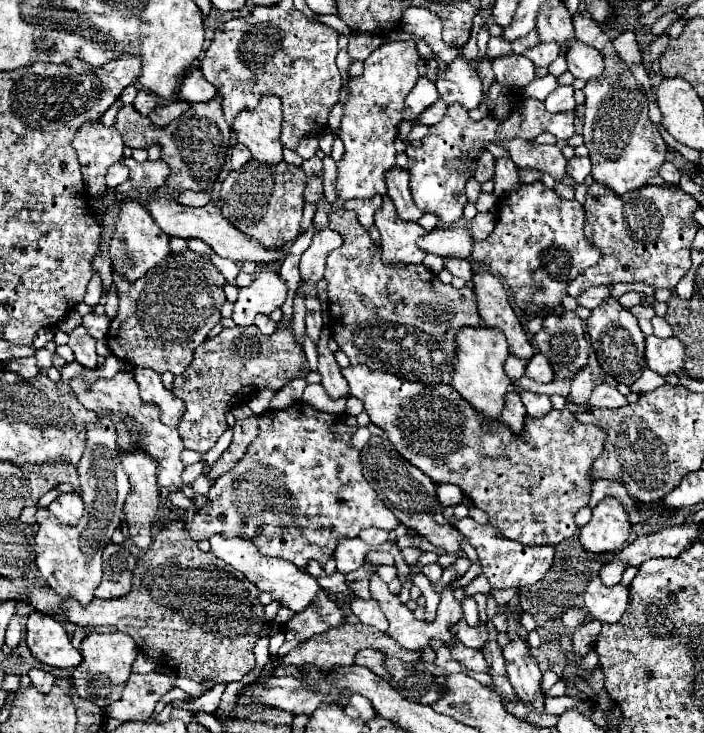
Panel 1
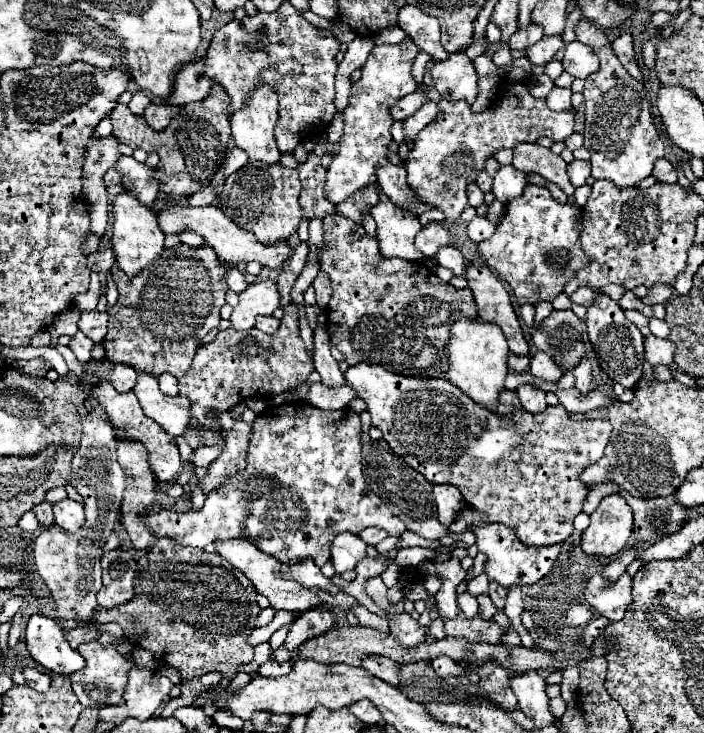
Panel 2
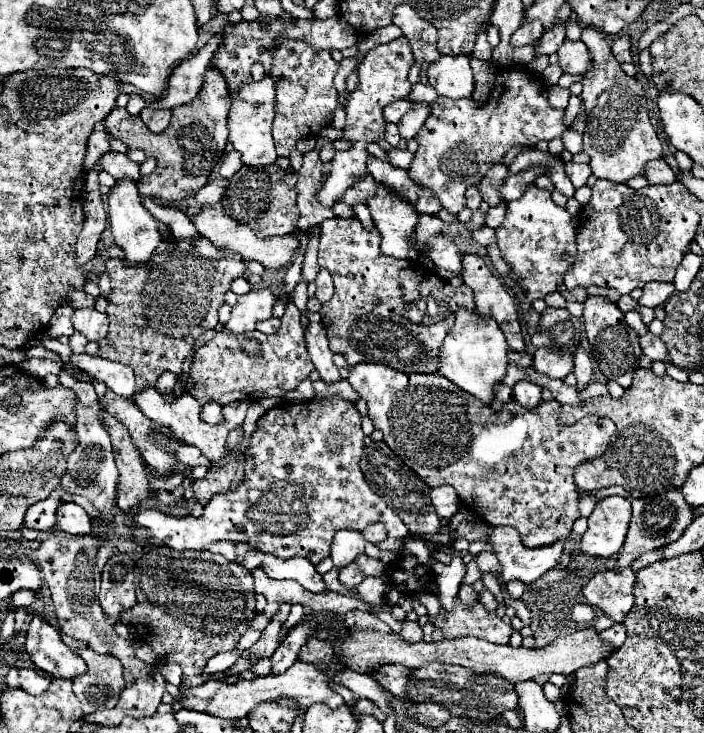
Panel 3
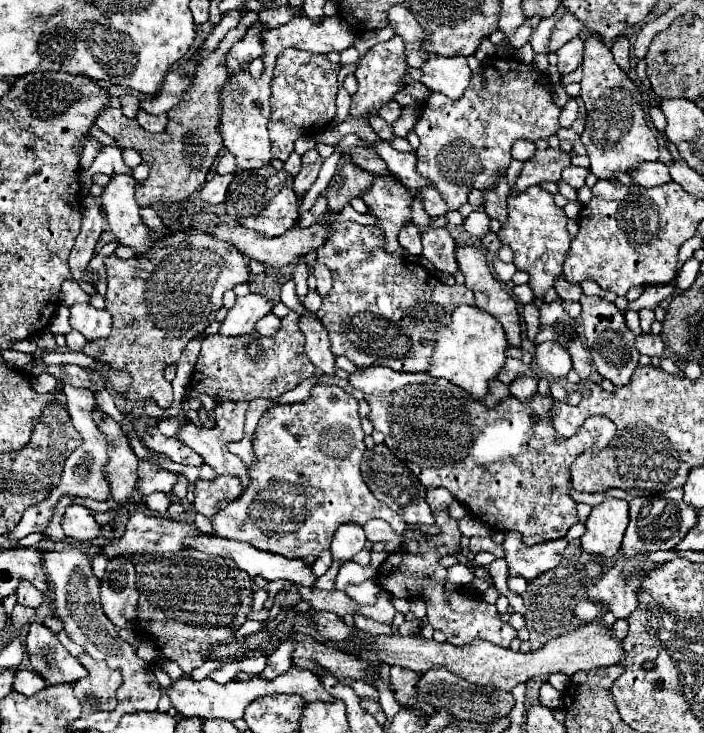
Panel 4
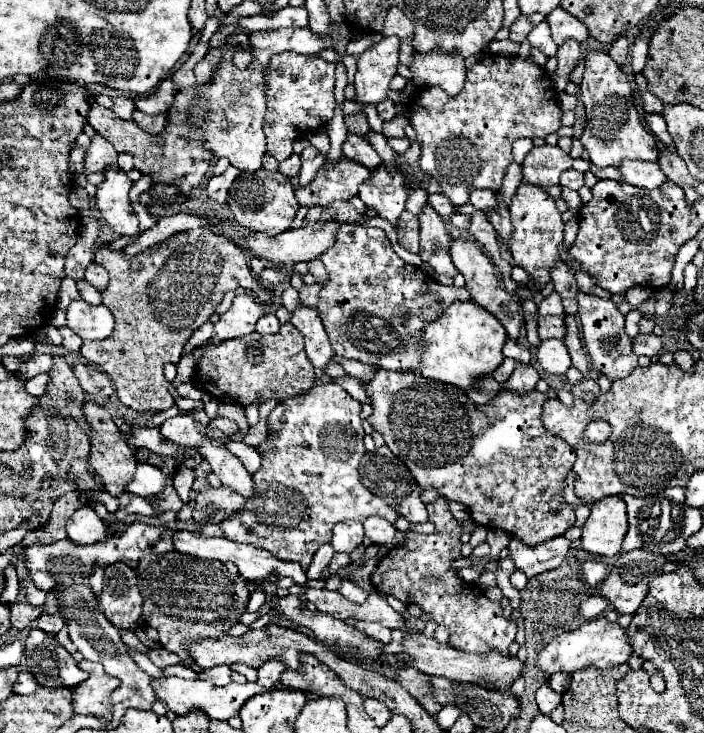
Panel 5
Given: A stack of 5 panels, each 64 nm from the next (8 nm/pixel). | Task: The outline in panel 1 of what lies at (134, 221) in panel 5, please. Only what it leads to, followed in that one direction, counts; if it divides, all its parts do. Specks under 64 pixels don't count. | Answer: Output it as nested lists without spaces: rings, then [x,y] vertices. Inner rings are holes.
[[[126,200],[124,204],[120,204],[120,218],[116,222],[116,232],[110,240],[110,258],[112,258],[112,266],[114,272],[118,272],[120,276],[124,276],[128,282],[136,282],[140,276],[144,276],[148,270],[152,270],[158,262],[166,260],[172,250],[170,250],[170,236],[166,232],[160,232],[160,226],[152,220],[152,216],[148,214],[148,210],[134,202],[134,200]]]

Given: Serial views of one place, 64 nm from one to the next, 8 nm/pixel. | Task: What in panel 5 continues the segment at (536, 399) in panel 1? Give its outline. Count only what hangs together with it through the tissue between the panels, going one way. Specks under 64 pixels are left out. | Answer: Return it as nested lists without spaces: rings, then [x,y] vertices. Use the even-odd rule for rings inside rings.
[[[520,364],[518,368],[516,368],[516,372],[512,374],[512,380],[508,380],[506,384],[504,384],[504,388],[506,390],[514,390],[514,392],[518,392],[518,394],[526,394],[526,392],[532,392],[534,388],[536,388],[536,382],[538,382],[538,372],[532,368],[532,366],[528,366],[528,364]]]

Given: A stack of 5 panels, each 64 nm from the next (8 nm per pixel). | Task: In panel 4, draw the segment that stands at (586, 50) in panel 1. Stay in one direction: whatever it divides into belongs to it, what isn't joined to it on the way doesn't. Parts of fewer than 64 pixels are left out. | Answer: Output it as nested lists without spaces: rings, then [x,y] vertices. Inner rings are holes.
[[[572,38],[562,48],[558,48],[556,56],[558,56],[558,70],[560,70],[560,74],[574,72],[576,68],[580,68],[580,64],[584,60],[582,58],[584,56],[584,40],[582,38]]]

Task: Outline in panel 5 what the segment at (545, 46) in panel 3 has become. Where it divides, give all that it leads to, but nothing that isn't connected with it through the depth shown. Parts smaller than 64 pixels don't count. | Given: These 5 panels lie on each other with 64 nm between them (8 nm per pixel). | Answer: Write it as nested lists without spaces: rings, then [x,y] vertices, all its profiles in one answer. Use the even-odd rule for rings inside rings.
[[[556,8],[556,12],[548,14],[546,20],[550,22],[552,38],[554,38],[554,42],[556,42],[558,46],[564,44],[564,42],[570,40],[570,38],[574,38],[574,40],[578,40],[578,42],[582,42],[582,40],[588,38],[586,26],[584,26],[580,20],[576,20],[572,14],[568,14],[564,8]]]

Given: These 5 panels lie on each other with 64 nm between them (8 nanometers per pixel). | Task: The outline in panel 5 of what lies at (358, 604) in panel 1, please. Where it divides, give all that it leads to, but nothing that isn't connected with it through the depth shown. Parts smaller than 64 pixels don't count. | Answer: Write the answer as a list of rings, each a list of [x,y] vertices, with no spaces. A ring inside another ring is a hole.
[[[358,620],[358,622],[356,622],[356,628],[358,628],[360,632],[364,632],[366,636],[376,638],[376,640],[380,640],[380,642],[384,642],[384,644],[388,644],[388,642],[392,640],[392,638],[390,638],[390,630],[384,628],[384,626],[380,626],[380,624],[376,624],[376,622]]]

